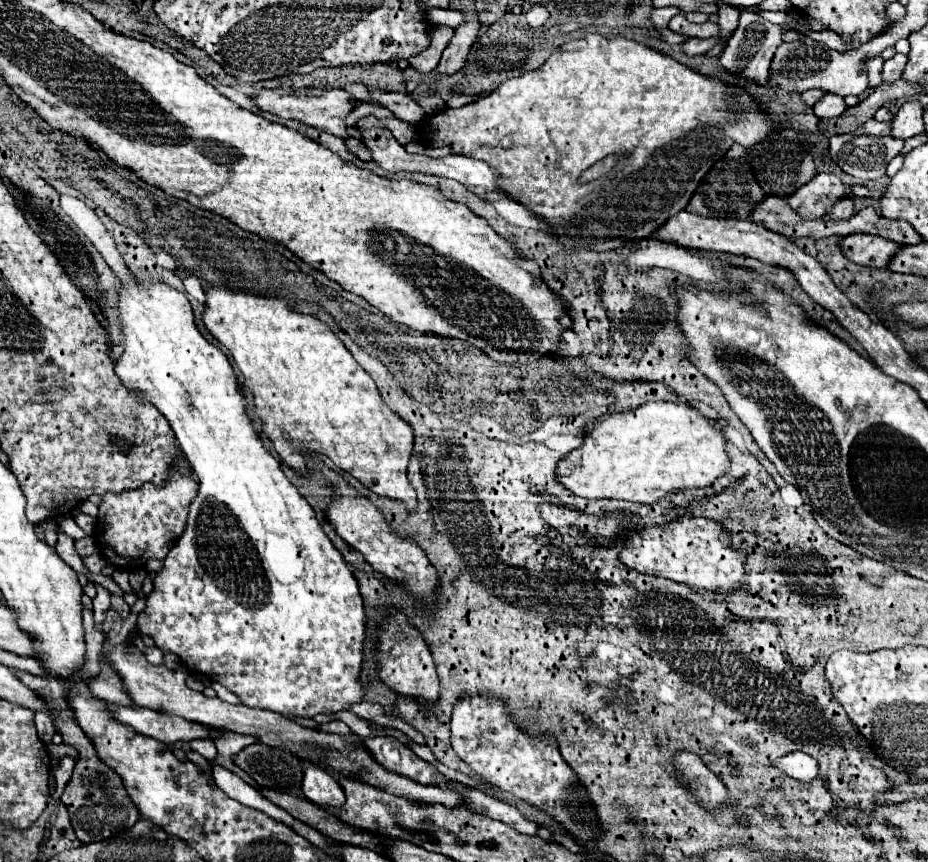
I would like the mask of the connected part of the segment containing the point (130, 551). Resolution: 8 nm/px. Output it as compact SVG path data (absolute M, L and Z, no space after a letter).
M184 456L182 466L186 468L186 472L182 472L180 466L172 466L168 470L168 480L164 482L164 486L145 483L140 488L122 492L118 496L108 494L112 500L106 500L106 496L102 496L94 540L108 566L132 572L140 568L140 564L146 564L150 558L166 558L172 546L170 542L178 540L184 532L188 508L198 494L198 482L190 474L190 466Z

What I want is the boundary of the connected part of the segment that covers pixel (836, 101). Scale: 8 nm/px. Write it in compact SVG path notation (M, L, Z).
M826 94L814 104L814 114L818 118L834 118L834 116L840 116L844 110L846 110L846 104L842 96L836 96L836 94Z

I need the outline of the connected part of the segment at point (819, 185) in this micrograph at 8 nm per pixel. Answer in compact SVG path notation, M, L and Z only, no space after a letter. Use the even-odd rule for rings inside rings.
M820 172L808 184L798 188L790 198L790 206L804 218L822 218L832 206L850 192L836 174Z

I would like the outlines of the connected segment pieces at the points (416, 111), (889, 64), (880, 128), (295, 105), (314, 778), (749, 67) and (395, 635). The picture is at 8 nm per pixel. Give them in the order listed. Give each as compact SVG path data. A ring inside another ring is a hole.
M372 90L372 96L378 104L382 104L390 112L394 112L396 118L400 118L404 122L420 122L424 118L424 110L416 104L414 98L410 98L406 94L390 94L390 92Z
M894 54L890 60L886 60L884 68L882 68L884 82L894 82L898 76L902 76L902 72L906 68L906 62L908 62L906 54Z
M868 120L860 128L848 134L838 134L830 138L830 156L846 172L860 180L876 180L886 174L888 162L904 148L904 140L892 136L892 122Z
M342 88L336 90L328 90L324 96L304 96L304 94L278 94L274 90L262 90L260 94L254 96L256 98L256 106L268 112L274 112L282 118L292 118L292 120L300 120L304 124L310 124L314 128L326 130L334 136L340 138L350 138L348 136L348 126L346 126L346 116L354 110L354 104L350 104L350 94Z
M308 766L304 770L304 780L302 780L302 792L304 796L320 806L330 806L330 808L342 808L344 804L344 792L340 784L330 776L326 770L318 770L316 766Z
M742 10L740 12L740 24L734 30L732 38L728 40L728 44L724 46L722 54L720 54L720 66L730 70L730 72L742 72L744 76L748 76L750 80L756 80L758 84L764 84L768 78L768 70L774 58L776 48L784 42L782 36L784 32L788 32L790 28L784 26L776 26L768 20L764 20L760 16L760 10Z
M396 614L386 620L382 638L380 638L380 650L378 650L378 662L382 664L380 676L382 680L398 694L402 696L422 696L428 702L434 702L438 694L438 676L434 668L434 660L430 650L426 648L426 642L418 634L416 628L406 624L406 616Z

